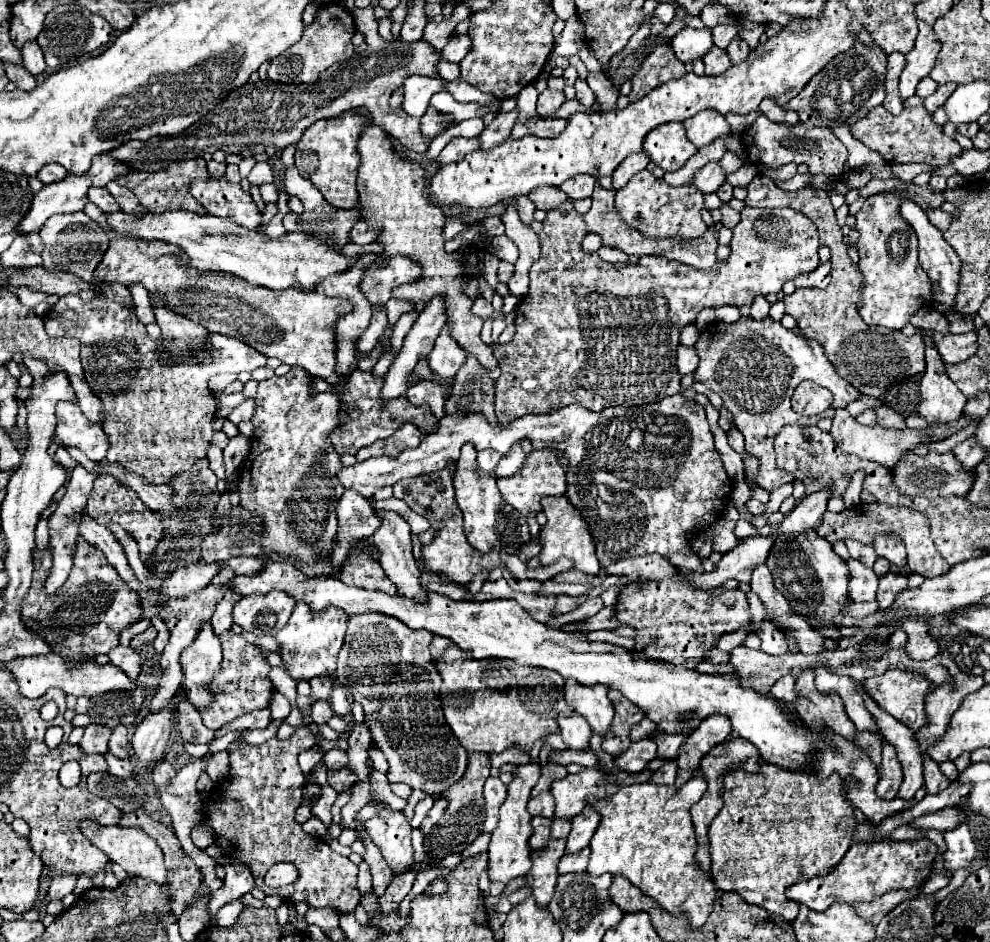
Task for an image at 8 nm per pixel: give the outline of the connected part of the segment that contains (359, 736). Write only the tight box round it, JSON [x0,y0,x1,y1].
[346,724,370,778]

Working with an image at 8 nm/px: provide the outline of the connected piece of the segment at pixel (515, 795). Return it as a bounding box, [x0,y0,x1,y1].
[488,762,540,884]

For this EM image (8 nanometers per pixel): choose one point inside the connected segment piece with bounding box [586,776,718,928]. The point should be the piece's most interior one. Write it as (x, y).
(646, 835)

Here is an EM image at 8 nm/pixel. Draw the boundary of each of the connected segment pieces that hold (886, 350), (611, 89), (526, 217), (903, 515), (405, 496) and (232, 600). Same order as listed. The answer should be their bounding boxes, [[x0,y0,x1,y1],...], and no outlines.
[[746,176,924,398],[586,72,620,110],[516,196,536,228],[816,502,950,574],[394,470,500,588],[210,590,242,636]]

